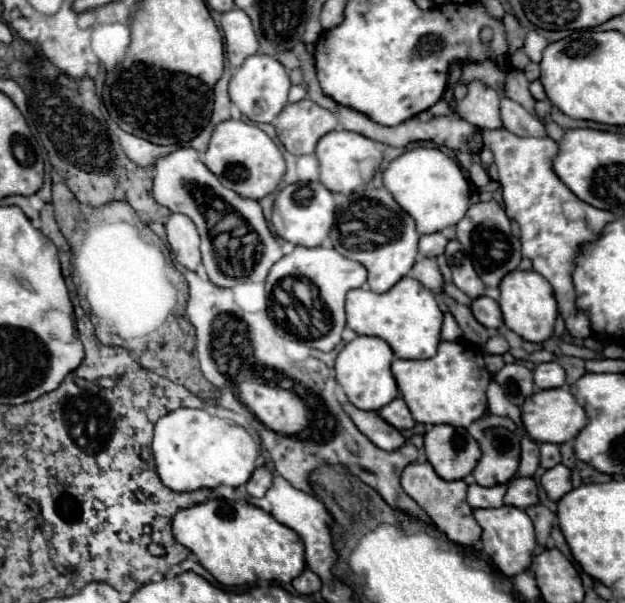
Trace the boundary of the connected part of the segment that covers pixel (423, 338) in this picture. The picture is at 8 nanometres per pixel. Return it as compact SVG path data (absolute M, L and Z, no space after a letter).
M403 277L395 287L387 293L379 295L365 289L351 289L347 293L347 325L357 335L371 335L385 339L395 357L401 359L429 359L437 353L437 345L441 341L441 323L443 313L437 305L437 299L431 291L427 291L417 279Z

